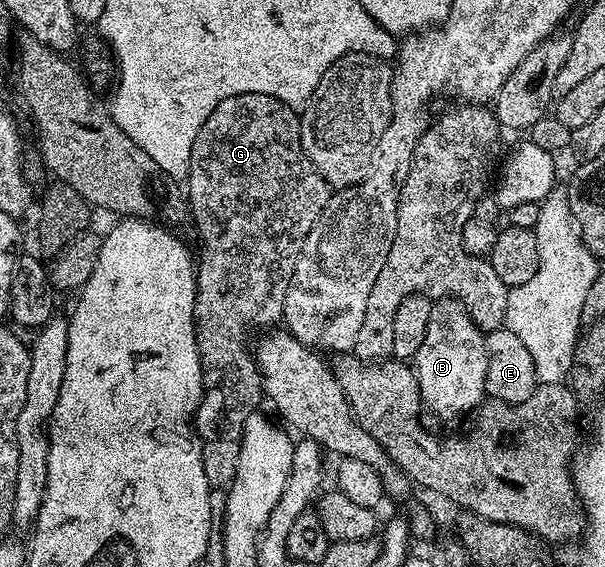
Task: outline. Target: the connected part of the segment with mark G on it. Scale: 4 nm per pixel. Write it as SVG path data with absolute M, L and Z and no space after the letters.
M244 94L243 96L231 96L227 100L223 100L215 108L215 112L211 112L211 116L207 116L207 120L203 120L203 128L199 128L199 136L195 136L195 144L191 144L191 164L189 165L189 176L187 179L187 187L189 186L189 202L187 198L187 206L193 209L193 218L197 221L197 234L201 237L201 254L202 258L195 266L195 277L197 279L197 303L195 304L195 312L193 313L193 320L197 324L197 351L201 357L201 384L204 387L201 404L197 407L197 413L195 415L195 434L199 439L201 444L201 455L203 456L203 472L207 476L210 487L214 491L221 490L220 492L228 491L229 485L235 480L237 475L237 469L239 468L239 452L241 451L241 437L245 431L245 425L247 420L252 416L252 414L258 413L259 407L257 406L260 402L263 402L263 387L261 385L261 372L257 369L257 359L255 357L254 351L251 349L249 338L245 335L245 326L269 326L272 327L274 324L280 323L282 321L283 315L285 313L285 294L289 290L289 281L292 280L293 275L297 269L297 258L301 254L301 246L305 243L306 236L312 232L314 226L317 225L317 221L321 219L321 213L325 211L325 206L329 203L331 197L331 187L328 182L325 181L319 171L311 164L311 160L306 156L305 149L301 143L301 119L299 117L298 111L292 110L287 104L283 104L277 98L272 98L266 94Z

